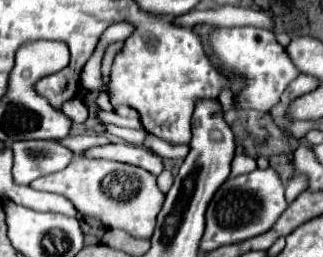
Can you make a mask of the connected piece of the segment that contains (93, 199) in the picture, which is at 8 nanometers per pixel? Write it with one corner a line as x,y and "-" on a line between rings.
75,157
63,171
35,179
31,187
37,191
59,193
67,197
79,213
101,221
107,229
123,229
137,239
149,239
153,235
155,217
161,211
165,195
157,187
157,177
141,167
87,157

